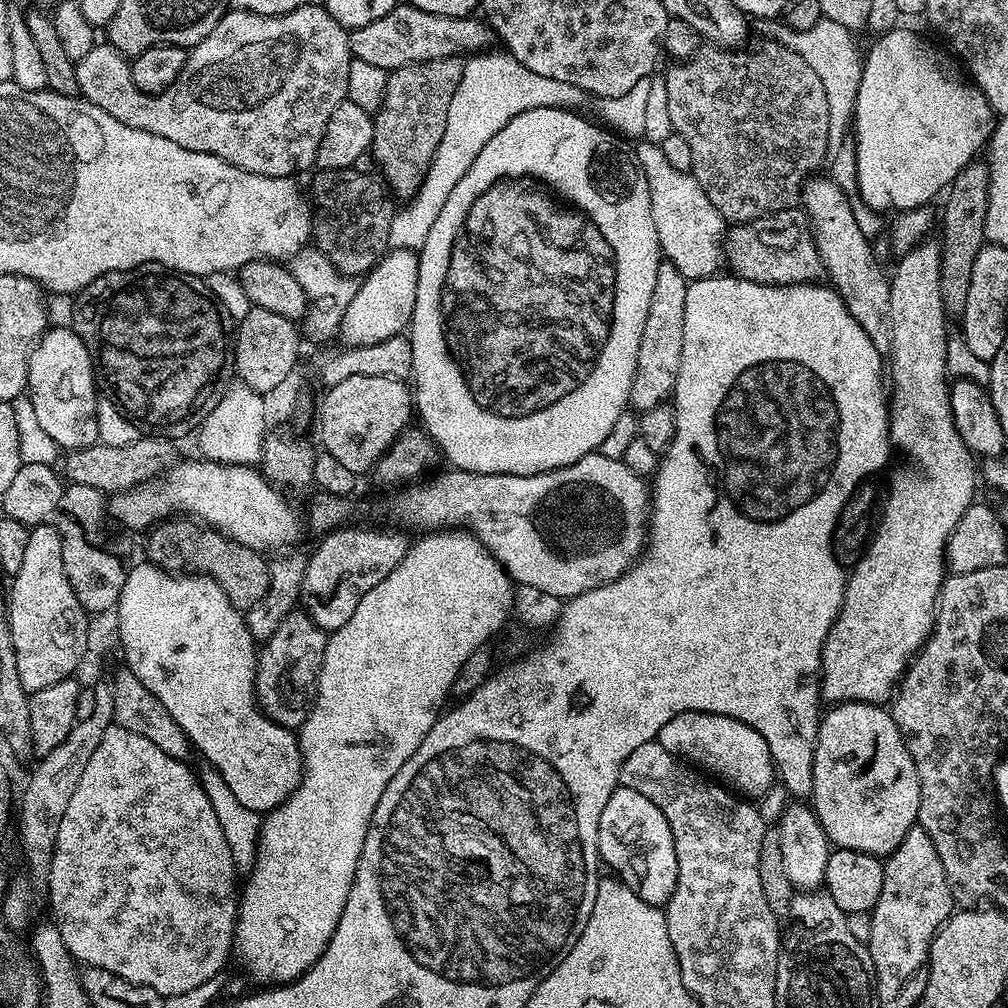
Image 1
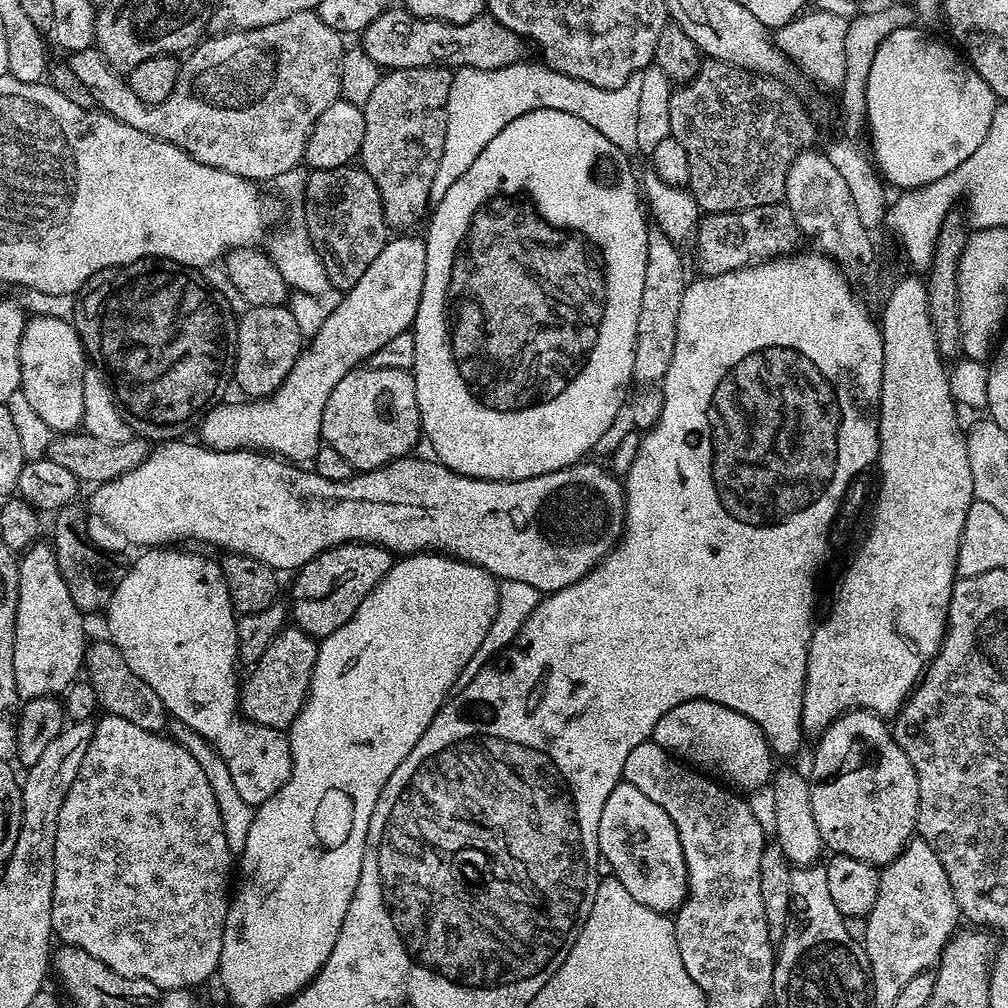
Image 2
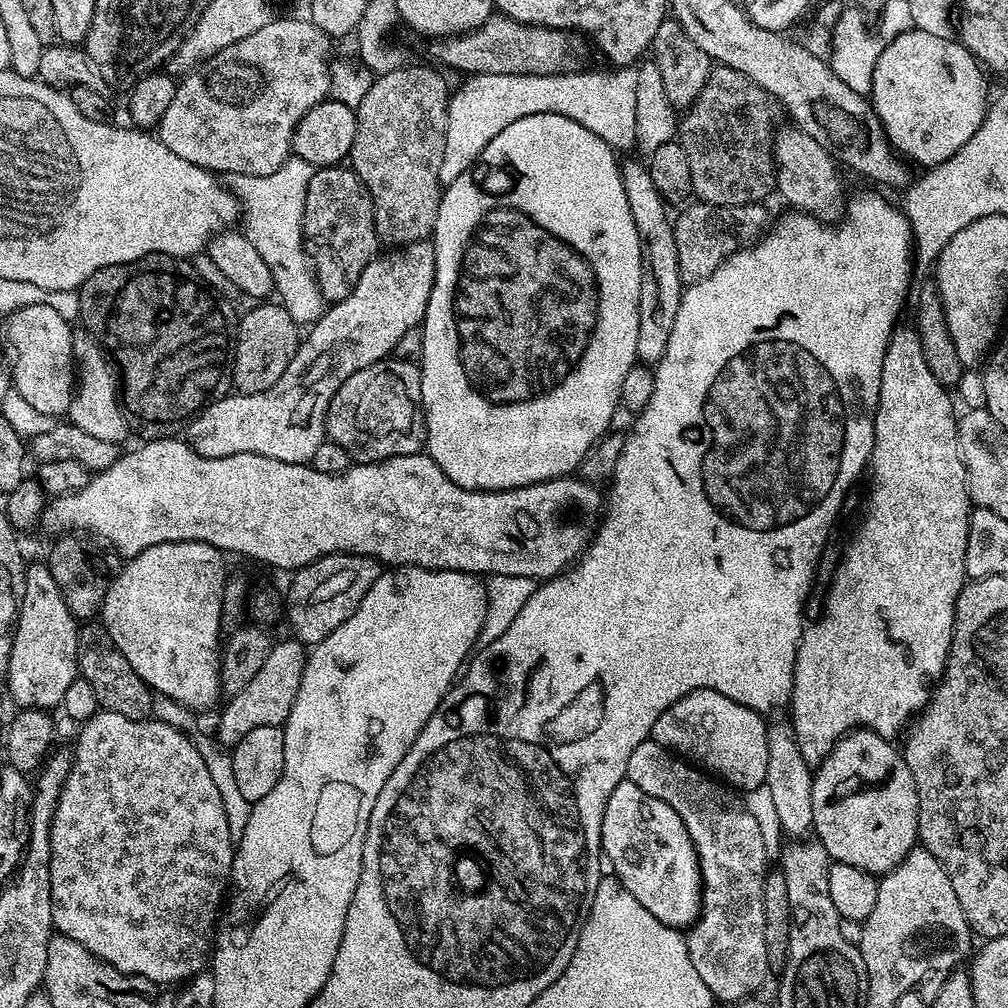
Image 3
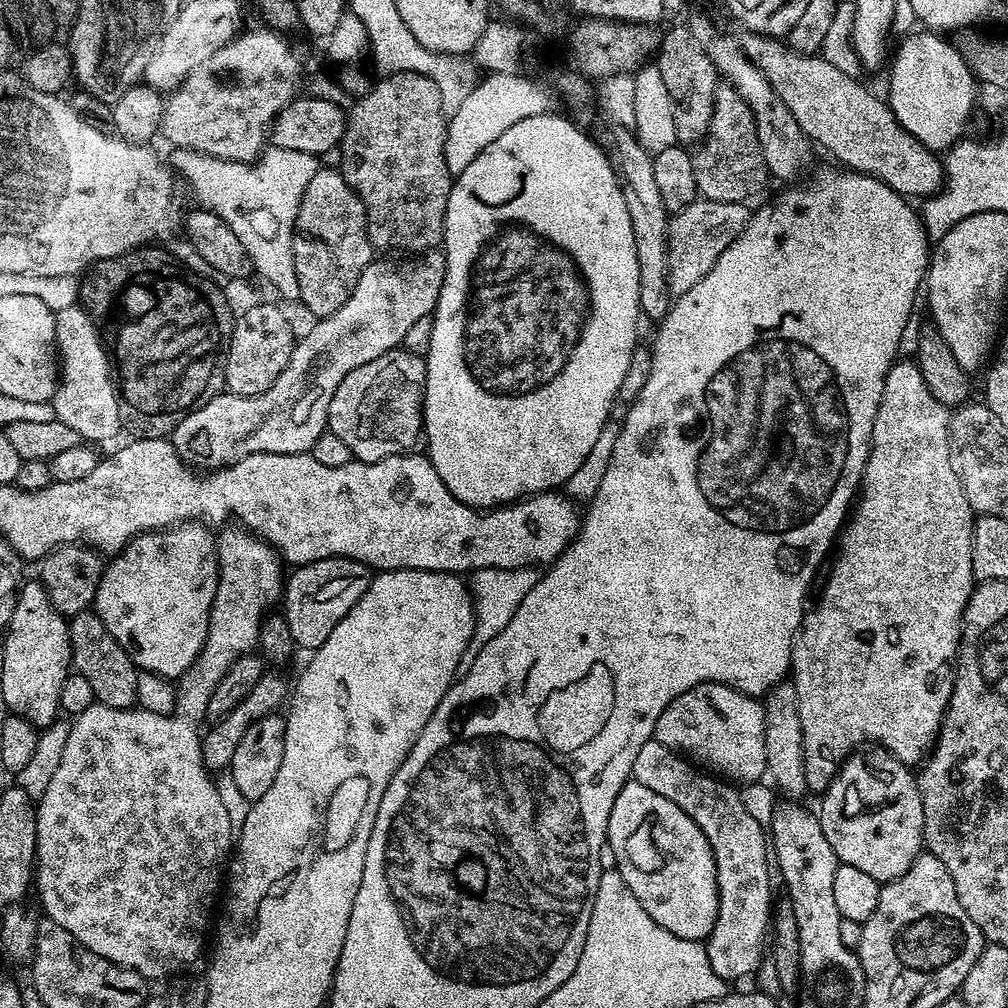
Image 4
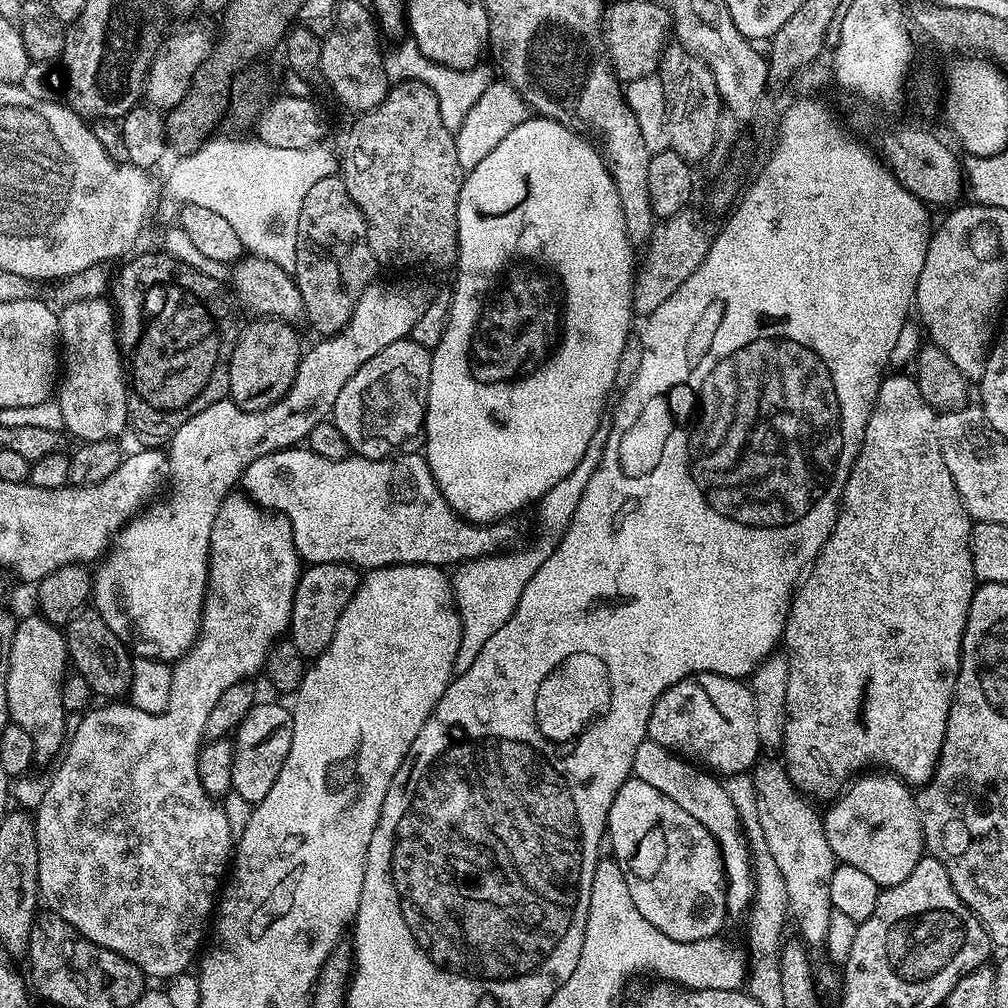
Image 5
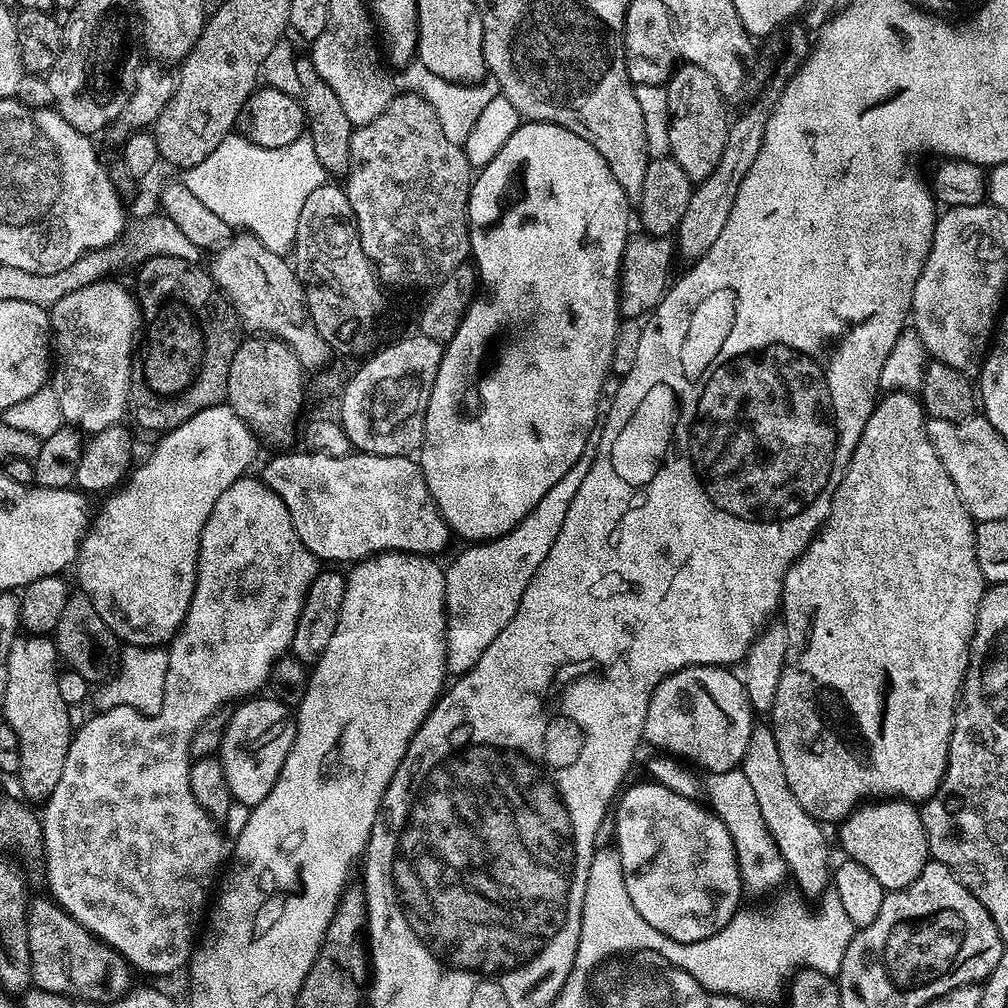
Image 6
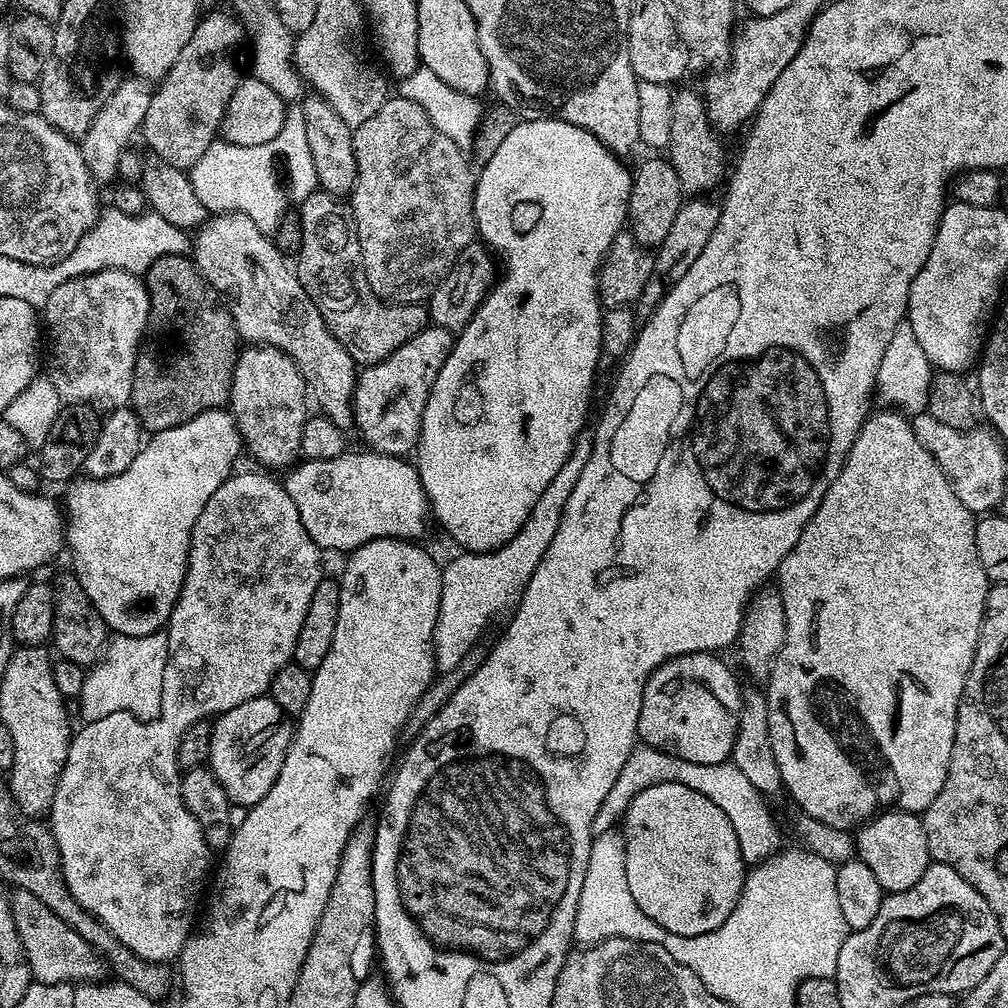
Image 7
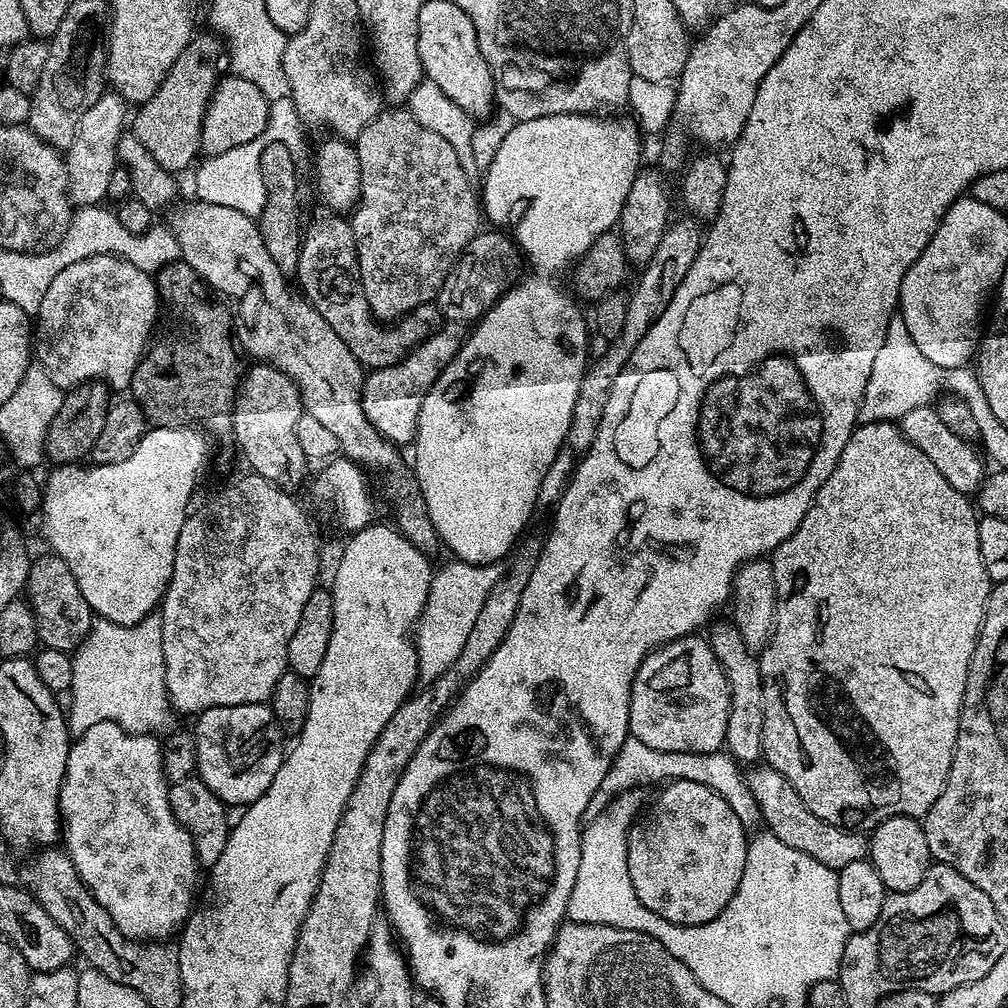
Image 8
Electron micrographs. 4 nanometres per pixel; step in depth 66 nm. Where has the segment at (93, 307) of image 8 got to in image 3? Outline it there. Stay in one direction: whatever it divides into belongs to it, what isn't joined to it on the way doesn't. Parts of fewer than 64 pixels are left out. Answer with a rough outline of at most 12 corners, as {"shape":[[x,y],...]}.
{"shape":[[93,333],[72,338],[67,419],[123,445],[128,416],[117,373]]}

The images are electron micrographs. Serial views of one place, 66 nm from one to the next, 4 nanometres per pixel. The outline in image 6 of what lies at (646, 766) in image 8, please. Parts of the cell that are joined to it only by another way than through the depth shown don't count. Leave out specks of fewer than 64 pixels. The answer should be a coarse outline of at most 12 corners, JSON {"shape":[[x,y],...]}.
{"shape":[[740,769],[707,777],[736,844],[745,893],[787,881],[788,864]]}

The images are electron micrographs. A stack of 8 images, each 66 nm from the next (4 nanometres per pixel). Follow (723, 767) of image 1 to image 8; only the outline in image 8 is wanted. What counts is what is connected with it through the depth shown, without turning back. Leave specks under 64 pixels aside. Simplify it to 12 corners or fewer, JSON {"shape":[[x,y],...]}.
{"shape":[[671,640],[632,683],[628,731],[718,752],[730,694],[711,643]]}

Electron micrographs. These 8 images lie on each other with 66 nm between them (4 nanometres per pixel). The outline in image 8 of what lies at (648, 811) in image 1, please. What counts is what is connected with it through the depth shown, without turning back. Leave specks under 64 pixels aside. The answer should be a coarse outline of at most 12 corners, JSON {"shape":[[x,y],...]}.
{"shape":[[673,780],[626,832],[630,882],[668,924],[718,918],[750,836]]}

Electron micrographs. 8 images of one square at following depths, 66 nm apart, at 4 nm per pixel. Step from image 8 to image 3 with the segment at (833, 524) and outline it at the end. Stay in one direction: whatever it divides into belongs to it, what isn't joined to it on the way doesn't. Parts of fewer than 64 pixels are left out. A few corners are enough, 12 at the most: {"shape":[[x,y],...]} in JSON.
{"shape":[[915,327],[882,358],[872,497],[796,651],[819,766],[948,665],[968,498]]}

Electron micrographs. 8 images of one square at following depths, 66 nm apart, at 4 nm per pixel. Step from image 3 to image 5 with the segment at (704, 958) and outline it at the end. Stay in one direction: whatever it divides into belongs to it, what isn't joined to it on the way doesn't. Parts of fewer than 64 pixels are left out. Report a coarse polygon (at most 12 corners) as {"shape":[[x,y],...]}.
{"shape":[[644,740],[632,776],[718,842],[729,917],[755,898],[753,857],[727,787]]}

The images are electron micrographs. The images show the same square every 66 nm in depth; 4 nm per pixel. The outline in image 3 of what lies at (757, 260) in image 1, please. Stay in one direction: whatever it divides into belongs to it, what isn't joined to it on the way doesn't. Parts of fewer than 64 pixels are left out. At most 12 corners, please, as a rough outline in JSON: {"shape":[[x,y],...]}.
{"shape":[[763,203],[687,205],[679,276],[704,281],[770,227]]}

